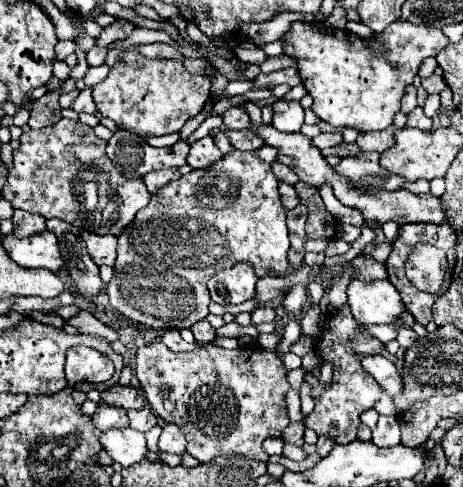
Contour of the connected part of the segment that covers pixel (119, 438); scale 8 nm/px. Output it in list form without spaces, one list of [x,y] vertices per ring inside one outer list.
[[[111,428],[103,432],[101,446],[113,458],[113,462],[121,464],[123,468],[143,462],[147,452],[145,436],[131,428]]]

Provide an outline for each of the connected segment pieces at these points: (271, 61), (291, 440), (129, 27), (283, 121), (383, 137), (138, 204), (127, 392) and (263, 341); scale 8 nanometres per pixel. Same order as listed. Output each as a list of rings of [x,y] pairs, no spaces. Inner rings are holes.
[[[283,54],[280,56],[268,58],[264,63],[260,65],[260,69],[263,73],[269,74],[273,71],[278,71],[280,69],[285,69],[295,66],[296,66],[295,60]]]
[[[293,422],[293,424],[289,424],[289,426],[283,430],[281,438],[283,438],[287,444],[303,446],[303,444],[305,444],[303,432],[305,432],[305,424],[303,424],[303,422]]]
[[[119,19],[111,26],[102,30],[96,38],[96,44],[99,47],[106,47],[117,40],[124,40],[131,35],[134,28],[135,26],[132,23]]]
[[[275,100],[273,102],[273,122],[275,128],[283,132],[299,132],[303,126],[303,108],[295,100]]]
[[[367,132],[367,134],[359,134],[357,136],[357,144],[363,152],[383,152],[389,146],[393,146],[393,142],[389,142],[389,134],[383,132]]]
[[[115,174],[111,176],[111,186],[115,190],[115,194],[121,196],[123,204],[121,204],[121,220],[117,220],[113,224],[111,234],[119,236],[121,230],[135,218],[135,214],[145,208],[151,200],[151,194],[145,188],[143,180],[121,180]]]
[[[115,384],[113,388],[101,392],[101,402],[107,406],[123,408],[123,410],[141,410],[145,406],[143,396],[137,388],[121,386],[121,384]]]
[[[271,332],[271,334],[259,334],[257,336],[257,346],[261,346],[261,350],[275,350],[277,346],[277,332]]]

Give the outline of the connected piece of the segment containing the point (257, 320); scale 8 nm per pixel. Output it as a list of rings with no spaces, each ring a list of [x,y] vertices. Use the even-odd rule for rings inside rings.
[[[259,308],[251,314],[251,324],[261,324],[261,322],[273,322],[275,320],[275,310],[273,308]]]

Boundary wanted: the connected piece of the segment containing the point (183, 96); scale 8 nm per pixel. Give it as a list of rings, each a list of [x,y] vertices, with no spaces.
[[[127,50],[127,52],[123,52],[121,56],[119,56],[119,60],[115,62],[115,66],[109,70],[109,76],[101,82],[101,84],[97,84],[95,88],[93,88],[93,100],[95,100],[95,104],[97,104],[97,110],[101,112],[101,116],[107,116],[107,118],[111,118],[117,126],[123,126],[123,128],[127,128],[129,132],[135,132],[135,134],[139,134],[139,136],[163,136],[163,134],[171,134],[171,132],[179,132],[181,128],[183,128],[183,124],[191,118],[191,116],[197,116],[201,110],[203,110],[203,106],[205,106],[205,102],[209,100],[209,96],[211,96],[211,80],[209,80],[209,76],[201,76],[201,74],[191,74],[185,66],[183,66],[183,62],[181,60],[167,60],[167,58],[145,58],[145,56],[141,56],[139,52],[135,52],[135,50]]]

